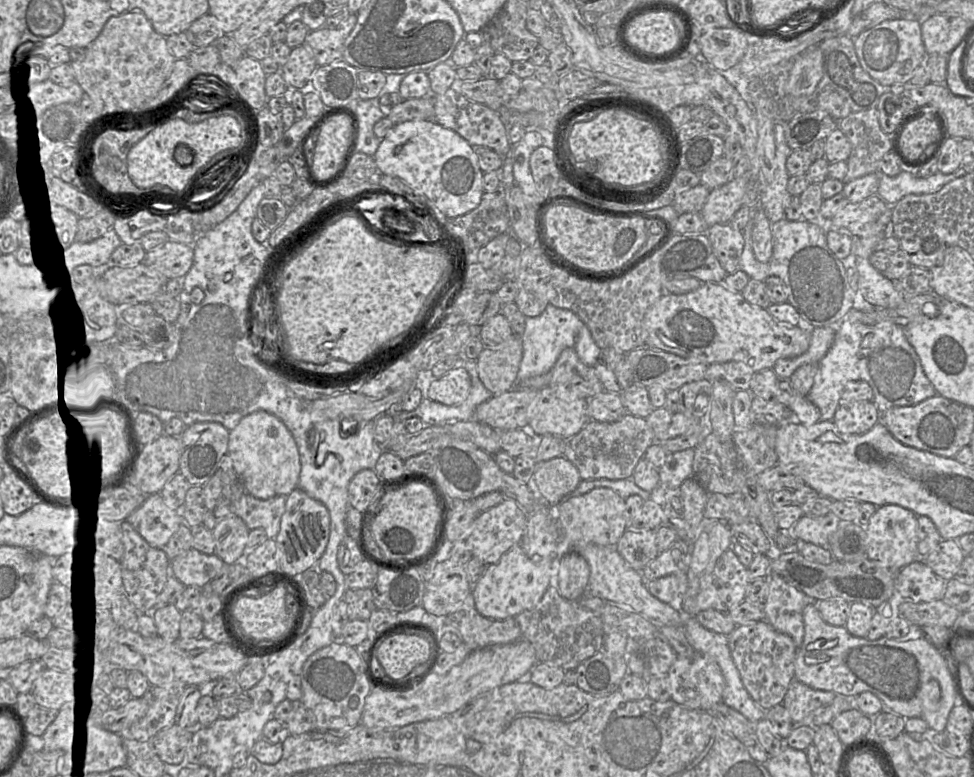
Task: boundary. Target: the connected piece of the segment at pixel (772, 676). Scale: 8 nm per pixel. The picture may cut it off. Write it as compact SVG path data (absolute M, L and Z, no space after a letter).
M759 620L753 623L738 625L728 634L731 656L740 673L742 682L753 700L764 710L782 703L790 683L795 679L795 656L796 645L792 638L773 628L766 620Z

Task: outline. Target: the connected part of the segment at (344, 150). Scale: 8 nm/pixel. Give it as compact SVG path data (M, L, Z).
M346 115L334 116L322 127L312 159L316 177L330 180L343 171L352 137L352 123Z

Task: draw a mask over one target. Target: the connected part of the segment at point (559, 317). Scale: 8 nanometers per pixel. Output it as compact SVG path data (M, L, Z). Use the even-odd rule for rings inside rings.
M548 304L545 310L535 317L526 317L525 329L520 336L523 355L517 374L517 386L531 377L549 372L555 365L561 352L574 348L579 359L586 365L594 367L601 348L595 343L588 327L572 311Z

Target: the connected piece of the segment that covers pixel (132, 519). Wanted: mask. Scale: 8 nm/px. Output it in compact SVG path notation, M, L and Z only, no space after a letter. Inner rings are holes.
M160 494L148 495L126 521L149 545L161 549L184 523L180 511L170 507Z

